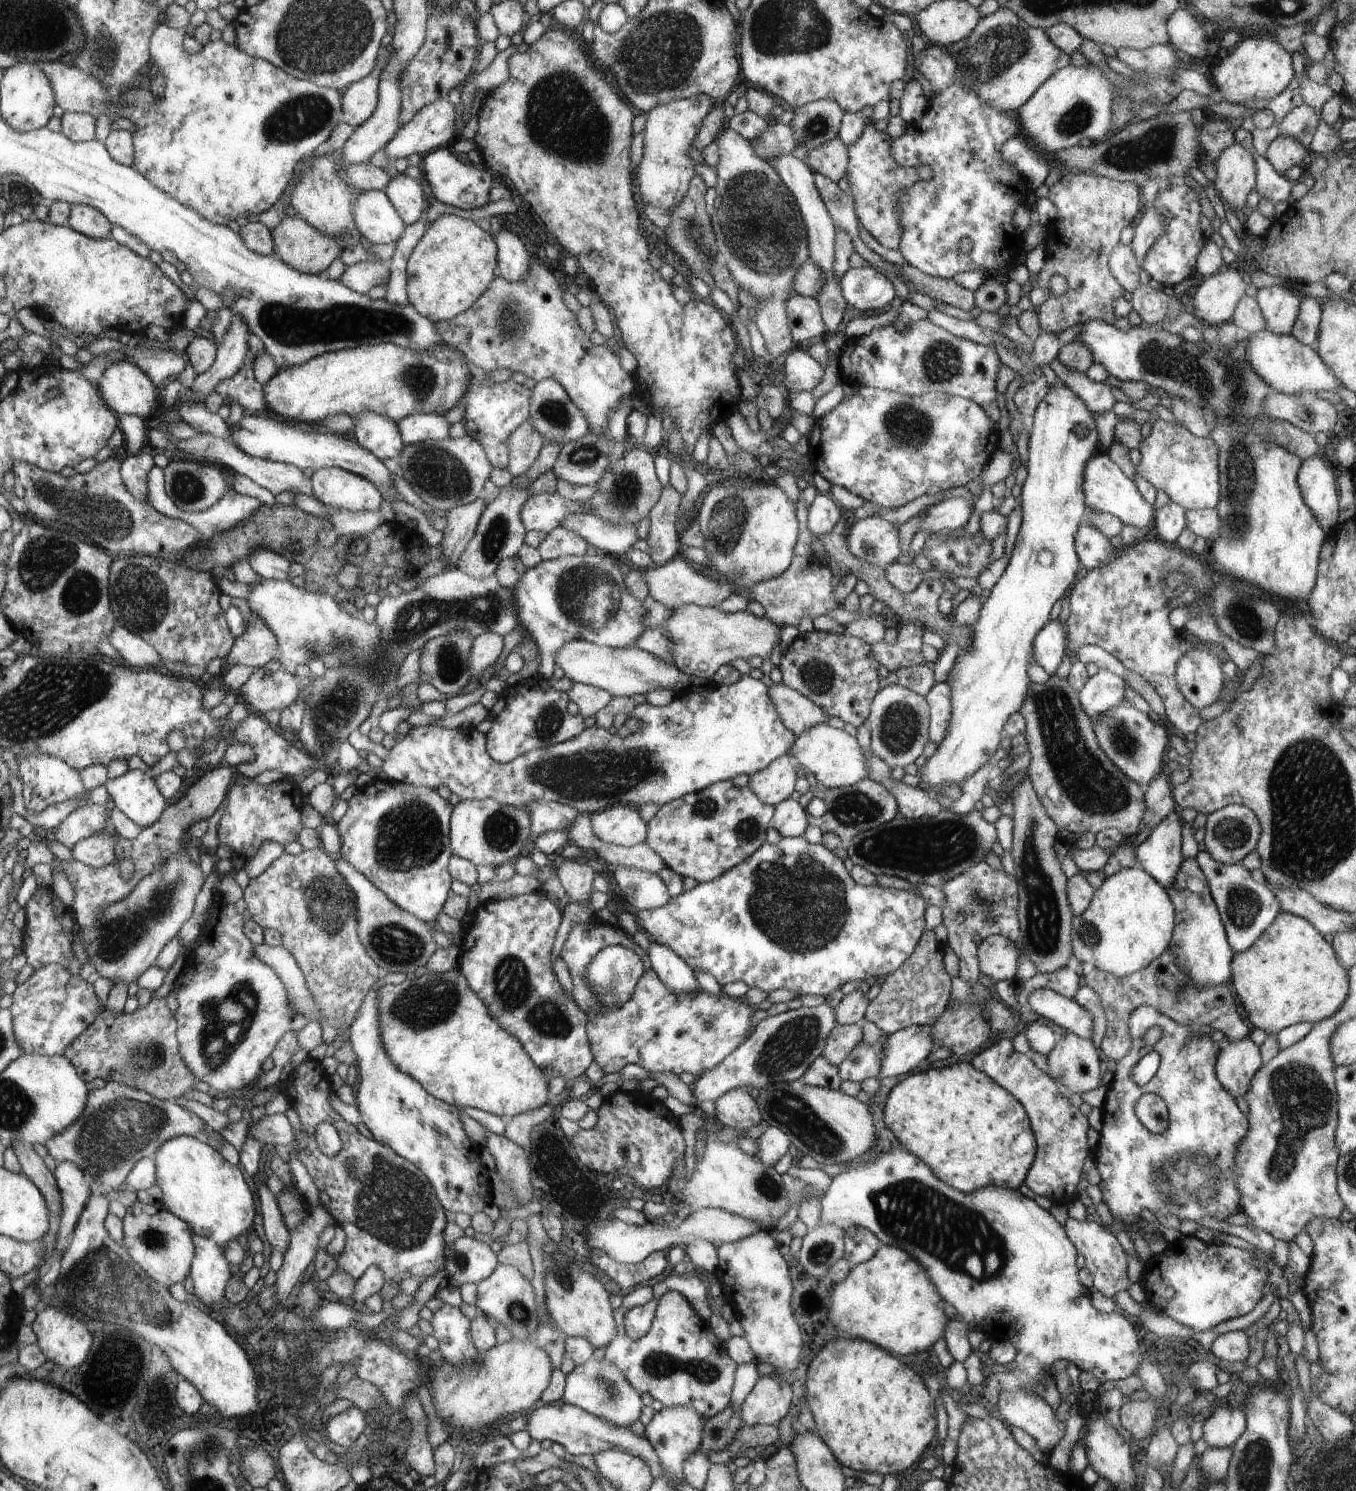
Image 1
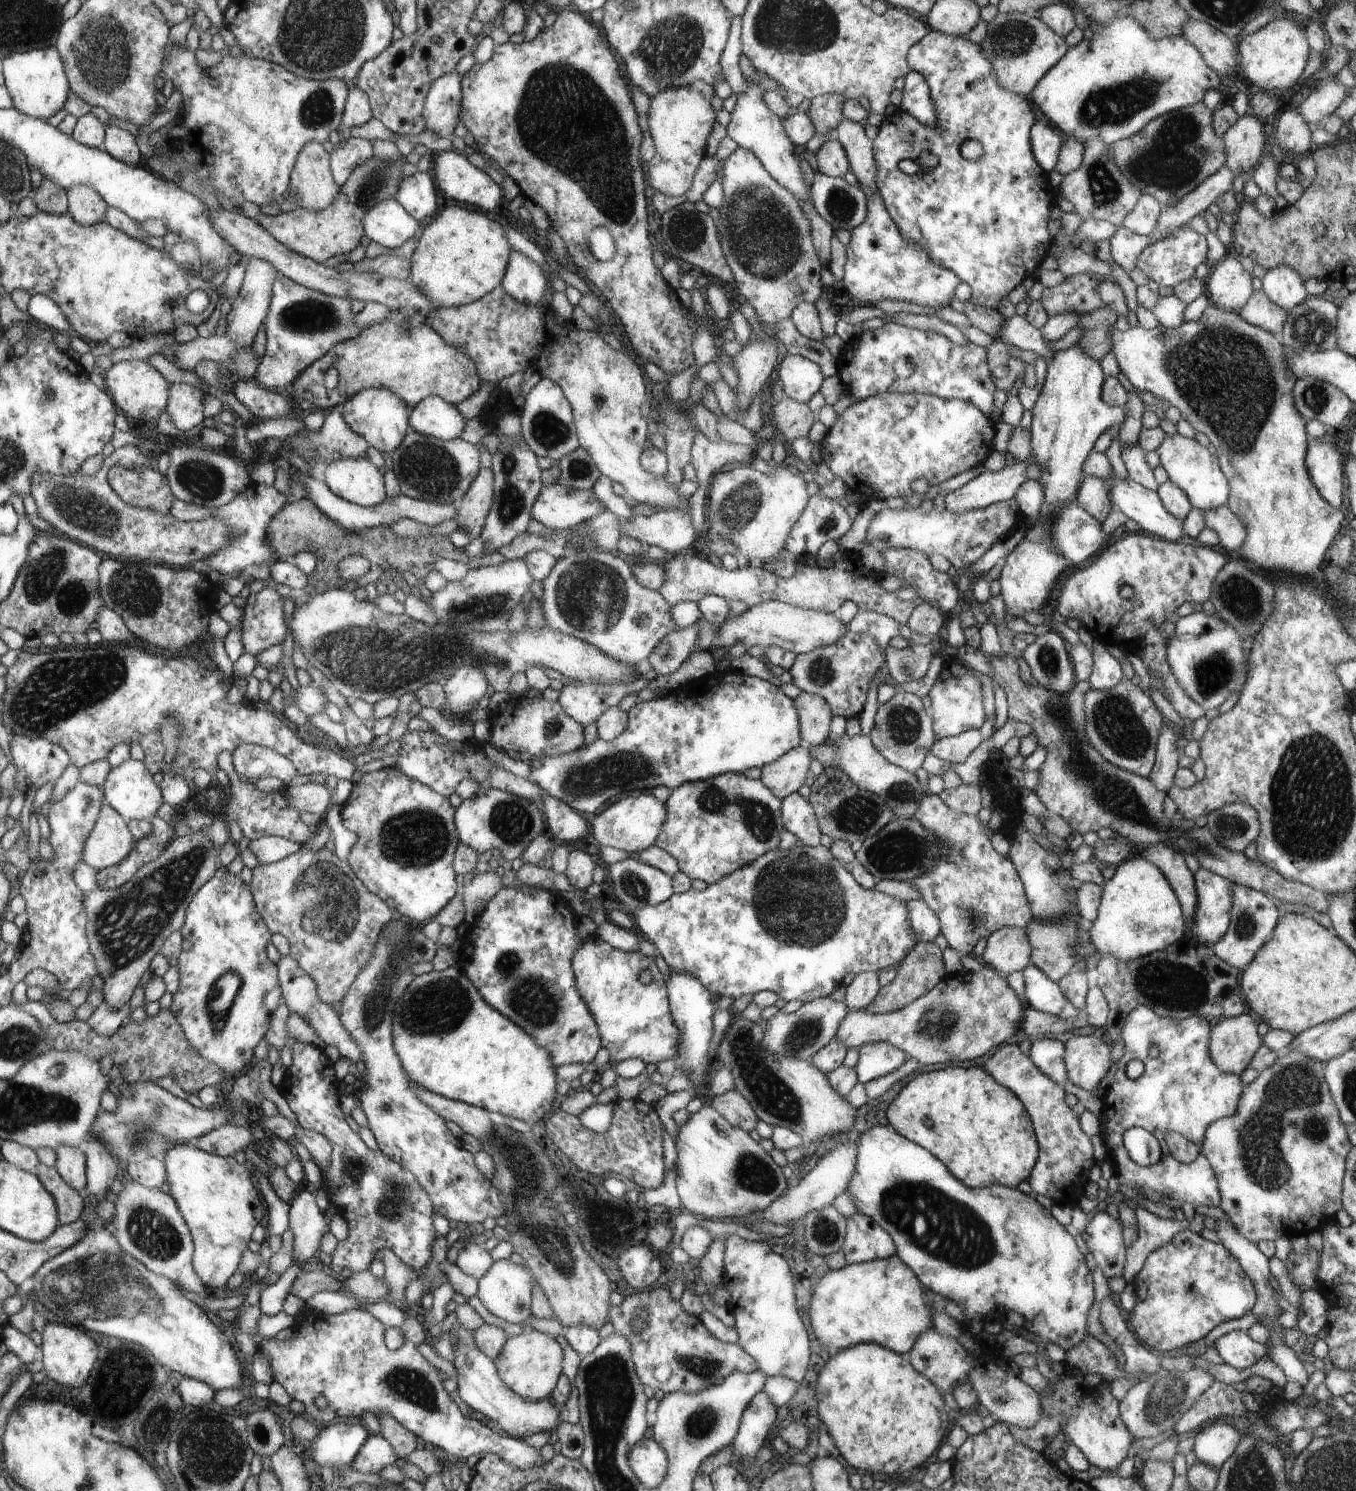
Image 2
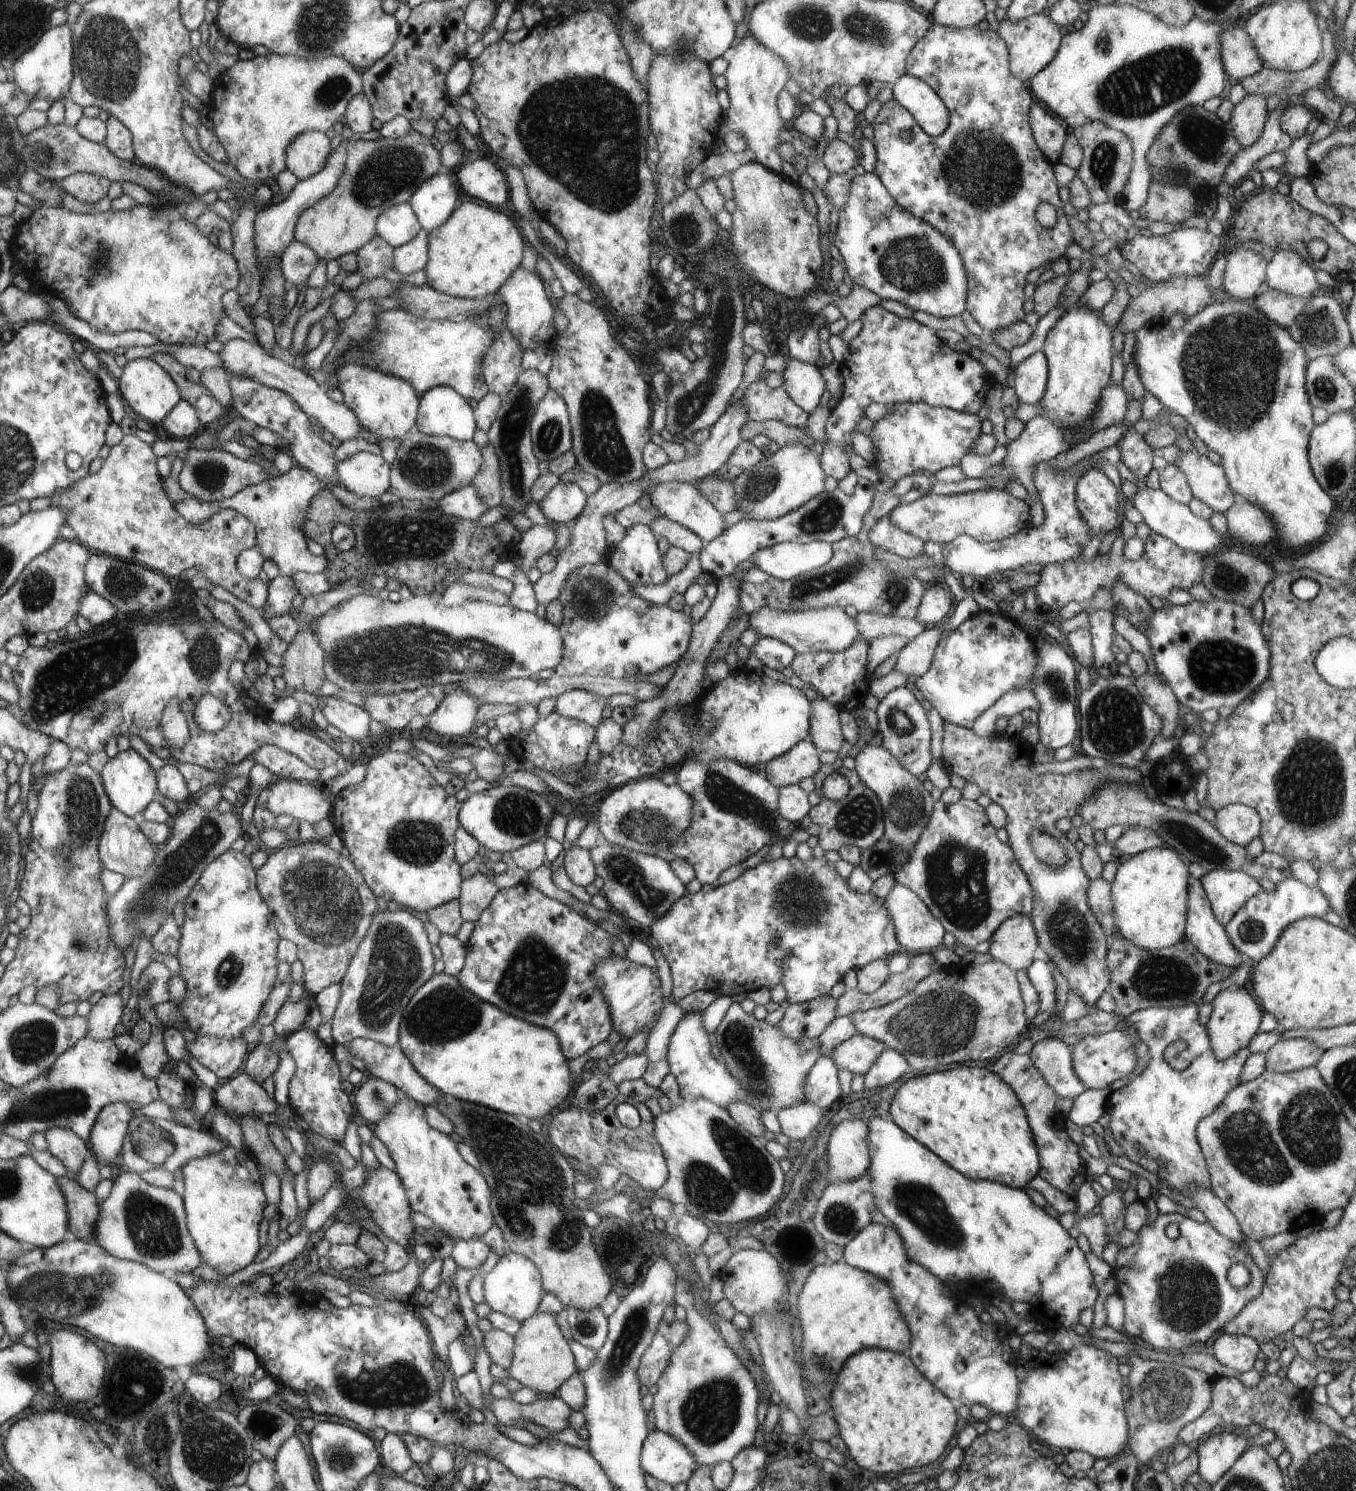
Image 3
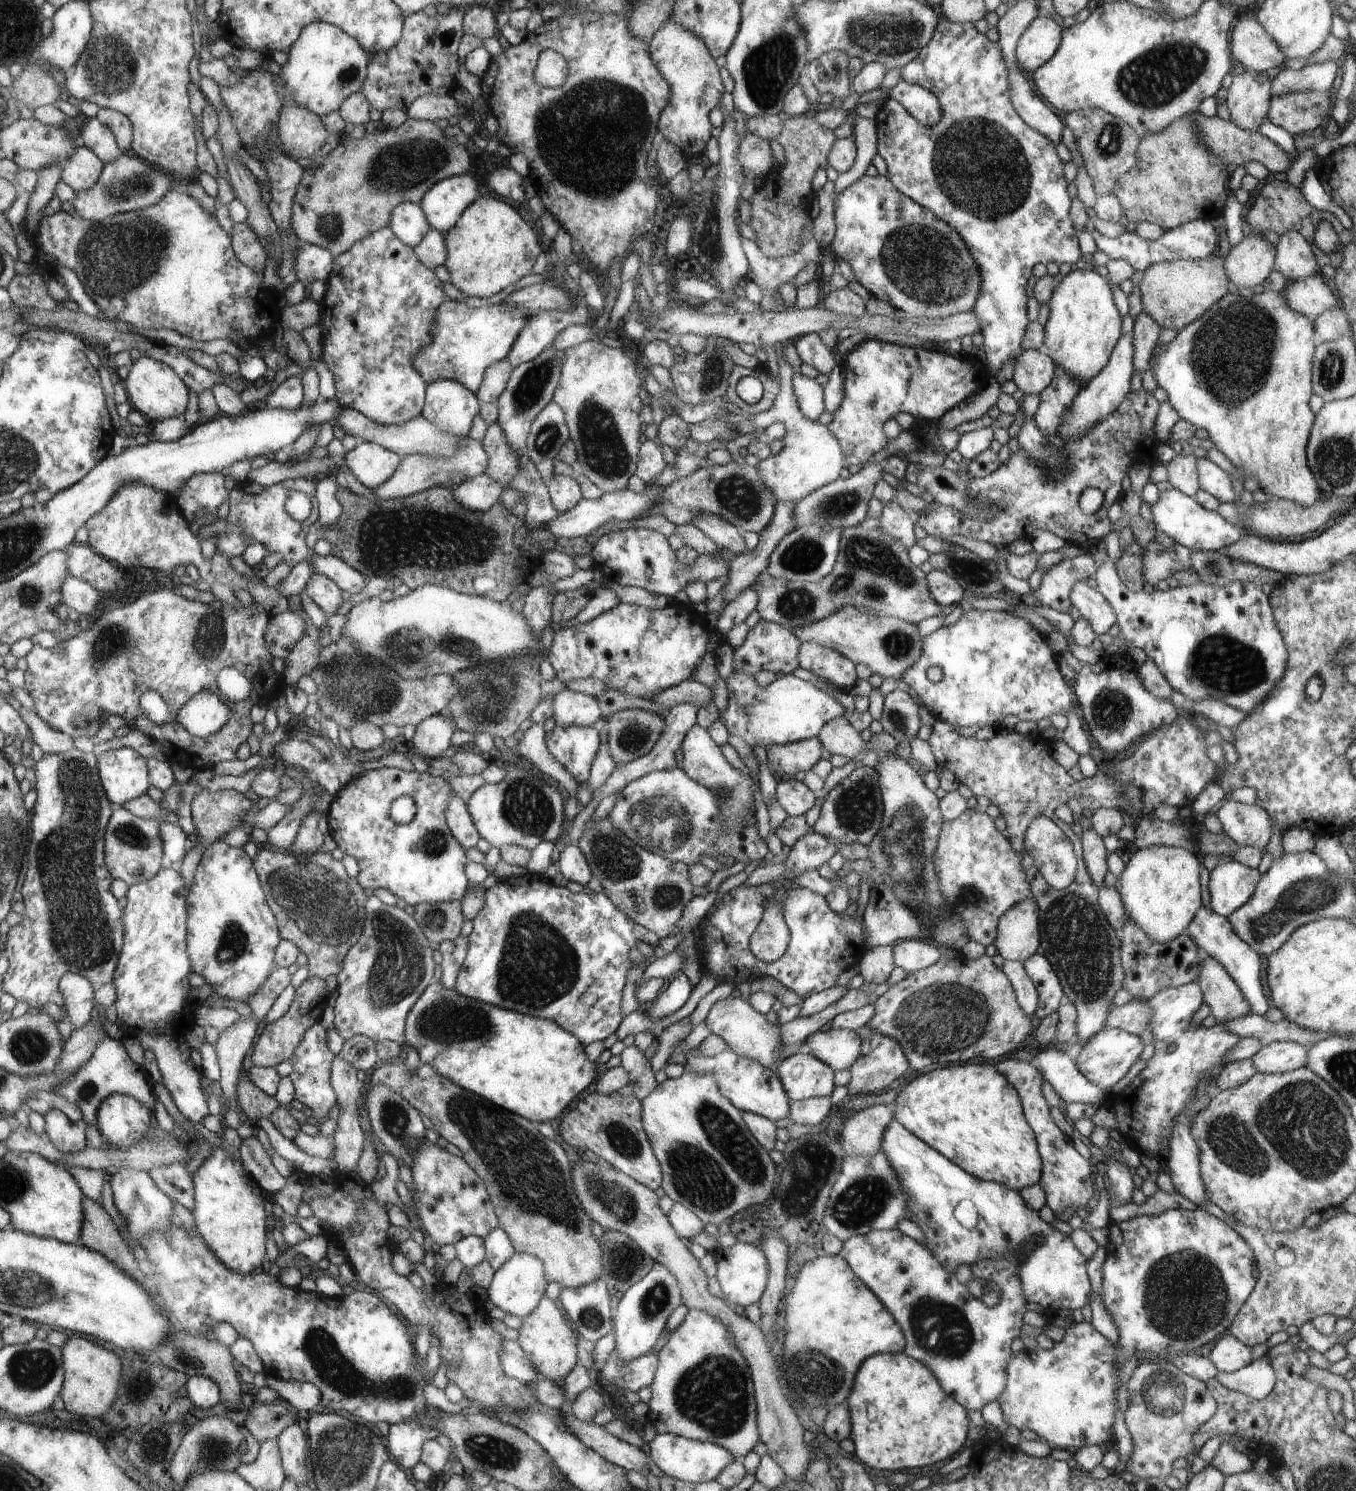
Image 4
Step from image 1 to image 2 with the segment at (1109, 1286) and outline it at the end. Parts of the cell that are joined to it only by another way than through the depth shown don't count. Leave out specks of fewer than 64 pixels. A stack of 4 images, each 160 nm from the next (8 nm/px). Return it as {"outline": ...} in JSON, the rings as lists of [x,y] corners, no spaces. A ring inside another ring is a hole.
{"outline":[[[1100,1211],[1088,1221],[1085,1230],[1080,1233],[1107,1281],[1123,1277],[1126,1246],[1122,1228],[1120,1220]]]}

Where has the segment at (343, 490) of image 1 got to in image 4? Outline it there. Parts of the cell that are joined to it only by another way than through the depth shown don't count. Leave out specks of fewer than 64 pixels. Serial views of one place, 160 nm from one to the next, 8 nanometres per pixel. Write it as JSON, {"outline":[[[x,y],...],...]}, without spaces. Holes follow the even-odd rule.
{"outline":[[[362,442],[345,455],[346,468],[368,489],[387,482],[403,464],[404,458],[387,447]]]}

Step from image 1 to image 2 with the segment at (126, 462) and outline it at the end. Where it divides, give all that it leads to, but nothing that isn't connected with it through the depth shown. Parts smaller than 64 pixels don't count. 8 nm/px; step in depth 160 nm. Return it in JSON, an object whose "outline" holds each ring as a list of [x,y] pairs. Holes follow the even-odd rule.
{"outline":[[[116,465],[110,470],[111,486],[130,506],[152,509],[168,515],[175,498],[166,475],[148,466],[144,469],[129,469]]]}

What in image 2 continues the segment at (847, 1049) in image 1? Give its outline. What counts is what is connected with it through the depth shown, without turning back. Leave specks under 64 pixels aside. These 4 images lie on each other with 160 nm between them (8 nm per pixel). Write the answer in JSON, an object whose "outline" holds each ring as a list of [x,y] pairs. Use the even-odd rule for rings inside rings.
{"outline":[[[986,965],[977,973],[967,970],[954,974],[946,973],[932,990],[896,1012],[877,1015],[869,1013],[866,1008],[849,1012],[839,1024],[835,1038],[847,1049],[866,1043],[889,1042],[900,1047],[908,1057],[918,1059],[921,1066],[944,1062],[970,1062],[988,1054],[996,1046],[1003,1045],[1008,1037],[1019,1030],[1025,1008],[1016,991],[1007,983],[1006,976]]]}

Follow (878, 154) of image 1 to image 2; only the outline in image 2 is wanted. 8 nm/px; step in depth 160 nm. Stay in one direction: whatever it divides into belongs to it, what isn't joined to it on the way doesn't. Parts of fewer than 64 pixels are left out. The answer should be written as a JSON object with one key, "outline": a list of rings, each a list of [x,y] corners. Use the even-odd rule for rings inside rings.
{"outline":[[[843,118],[836,130],[850,171],[856,176],[862,192],[870,197],[877,194],[879,165],[875,161],[874,142],[868,138],[864,127],[863,123],[853,123]]]}

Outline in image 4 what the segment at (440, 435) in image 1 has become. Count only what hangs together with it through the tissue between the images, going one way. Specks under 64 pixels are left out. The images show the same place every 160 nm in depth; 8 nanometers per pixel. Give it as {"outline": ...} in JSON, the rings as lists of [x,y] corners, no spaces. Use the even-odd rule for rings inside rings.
{"outline":[[[440,378],[428,384],[421,416],[434,422],[442,432],[468,435],[480,405],[476,394],[466,386],[456,380]]]}

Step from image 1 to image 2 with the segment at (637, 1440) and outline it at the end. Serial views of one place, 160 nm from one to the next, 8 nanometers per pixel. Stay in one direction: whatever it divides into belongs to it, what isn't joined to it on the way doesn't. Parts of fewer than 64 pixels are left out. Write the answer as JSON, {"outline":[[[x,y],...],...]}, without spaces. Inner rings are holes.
{"outline":[[[457,1325],[450,1333],[454,1334],[454,1342],[457,1342],[453,1348],[454,1359],[451,1361],[457,1372],[457,1382],[454,1382],[454,1387],[458,1389],[460,1398],[478,1413],[479,1417],[486,1416],[496,1420],[499,1429],[503,1429],[506,1434],[511,1434],[514,1438],[523,1440],[536,1433],[550,1433],[564,1423],[561,1408],[550,1399],[529,1401],[507,1388],[500,1380],[494,1361],[477,1347],[473,1339],[473,1331]]]}

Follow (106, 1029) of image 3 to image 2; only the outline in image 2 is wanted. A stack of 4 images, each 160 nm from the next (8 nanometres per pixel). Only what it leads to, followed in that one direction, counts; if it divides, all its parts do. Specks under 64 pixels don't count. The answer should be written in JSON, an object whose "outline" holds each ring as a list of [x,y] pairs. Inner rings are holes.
{"outline":[[[193,826],[191,834],[183,837],[174,836],[158,858],[142,865],[140,870],[121,887],[110,890],[98,887],[95,891],[84,893],[90,949],[98,966],[98,974],[104,981],[104,1001],[111,1007],[119,1009],[128,1005],[136,986],[140,984],[140,978],[150,970],[152,958],[160,953],[172,932],[181,930],[188,905],[193,901],[194,895],[214,876],[218,868],[215,861],[218,858],[212,842],[202,834],[205,829],[206,826]]]}

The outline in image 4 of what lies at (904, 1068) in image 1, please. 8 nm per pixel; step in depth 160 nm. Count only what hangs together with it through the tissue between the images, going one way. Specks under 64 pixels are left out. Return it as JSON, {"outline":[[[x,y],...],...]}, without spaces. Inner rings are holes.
{"outline":[[[831,1027],[810,1034],[805,1046],[812,1056],[839,1072],[850,1068],[860,1057],[863,1039],[860,1038],[860,1031]]]}

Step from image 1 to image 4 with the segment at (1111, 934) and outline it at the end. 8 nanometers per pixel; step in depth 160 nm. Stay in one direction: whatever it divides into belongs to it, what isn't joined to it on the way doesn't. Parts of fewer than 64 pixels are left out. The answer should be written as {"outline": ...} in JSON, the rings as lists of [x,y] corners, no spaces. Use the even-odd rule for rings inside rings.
{"outline":[[[1148,846],[1132,854],[1120,874],[1116,890],[1127,916],[1153,942],[1169,942],[1188,931],[1190,922],[1202,906],[1201,863],[1198,854],[1179,847]]]}

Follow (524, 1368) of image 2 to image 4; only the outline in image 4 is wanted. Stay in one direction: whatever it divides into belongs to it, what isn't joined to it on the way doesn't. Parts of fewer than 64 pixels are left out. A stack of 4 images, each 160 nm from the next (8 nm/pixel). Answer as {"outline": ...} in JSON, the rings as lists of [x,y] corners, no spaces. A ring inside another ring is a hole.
{"outline":[[[545,1296],[539,1306],[524,1318],[519,1333],[520,1347],[528,1360],[534,1364],[534,1368],[544,1376],[544,1380],[551,1380],[562,1385],[565,1377],[578,1362],[578,1358],[576,1358],[576,1338],[578,1336],[566,1326],[566,1322],[562,1320],[554,1302]]]}

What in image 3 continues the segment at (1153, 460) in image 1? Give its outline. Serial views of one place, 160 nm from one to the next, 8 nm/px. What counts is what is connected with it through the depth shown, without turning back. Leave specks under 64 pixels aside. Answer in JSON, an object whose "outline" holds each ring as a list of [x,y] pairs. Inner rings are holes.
{"outline":[[[1195,449],[1182,452],[1174,464],[1188,480],[1192,496],[1210,506],[1214,513],[1227,512],[1234,504],[1236,495],[1230,489],[1221,465],[1213,464]]]}

